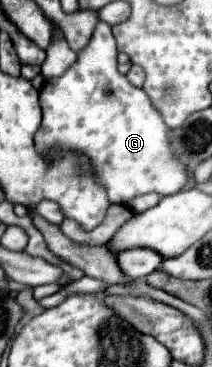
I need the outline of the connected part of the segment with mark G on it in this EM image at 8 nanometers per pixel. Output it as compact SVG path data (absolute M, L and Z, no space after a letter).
M99 22L93 30L89 44L77 52L75 64L61 76L49 80L41 94L39 102L43 108L43 122L35 136L35 144L39 152L47 152L49 148L59 146L61 150L79 150L85 152L93 160L93 168L107 188L107 196L113 204L127 204L131 198L147 192L157 192L159 196L179 192L187 182L187 168L169 152L165 122L161 114L153 108L149 96L143 90L129 84L129 80L117 70L117 46L111 34L111 26Z

